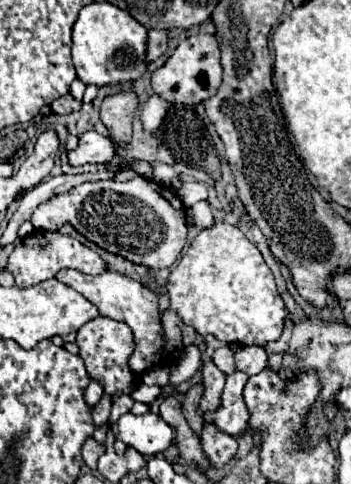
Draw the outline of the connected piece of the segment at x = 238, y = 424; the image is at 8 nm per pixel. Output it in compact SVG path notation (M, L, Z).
M234 371L226 379L226 387L222 391L222 401L220 407L214 411L206 411L204 423L214 425L218 431L228 433L236 437L248 427L248 409L242 399L242 389L246 383L246 375L240 371Z

